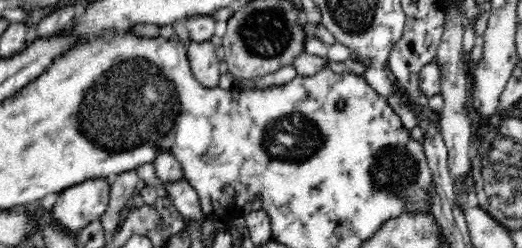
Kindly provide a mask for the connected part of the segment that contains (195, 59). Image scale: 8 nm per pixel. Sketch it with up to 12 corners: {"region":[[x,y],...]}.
{"region":[[209,41],[189,42],[192,74],[210,89],[218,84],[218,59]]}

